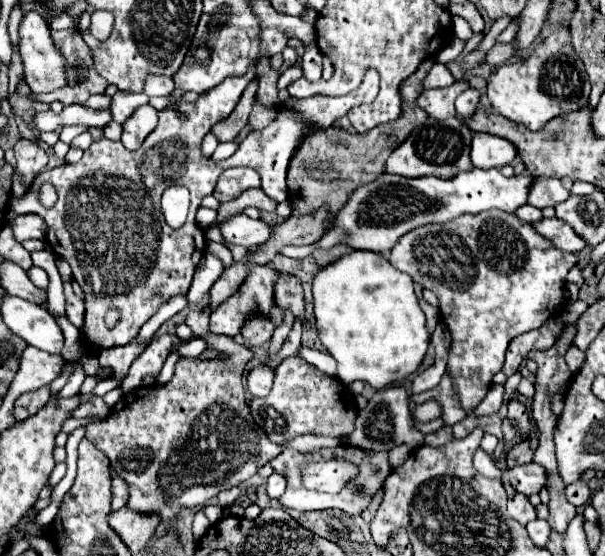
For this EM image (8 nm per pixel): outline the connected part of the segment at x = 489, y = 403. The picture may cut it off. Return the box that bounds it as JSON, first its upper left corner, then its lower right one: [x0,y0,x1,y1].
[476,385,504,415]

